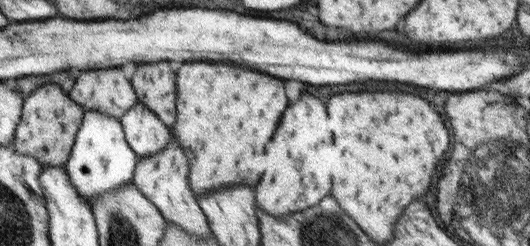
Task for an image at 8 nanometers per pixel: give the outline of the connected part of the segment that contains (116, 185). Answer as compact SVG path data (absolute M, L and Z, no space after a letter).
M87 110L84 124L78 133L74 153L67 167L75 187L88 199L94 209L94 203L101 194L122 190L136 177L141 157L134 147L131 147L124 123L117 117L107 115L101 110Z

